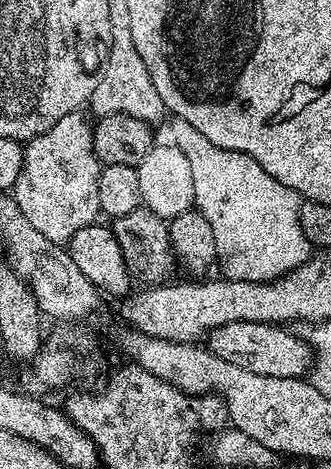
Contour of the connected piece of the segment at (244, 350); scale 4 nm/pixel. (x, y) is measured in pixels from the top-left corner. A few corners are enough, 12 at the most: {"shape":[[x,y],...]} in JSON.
{"shape":[[230,322],[206,344],[253,374],[304,378],[307,339],[266,322]]}

